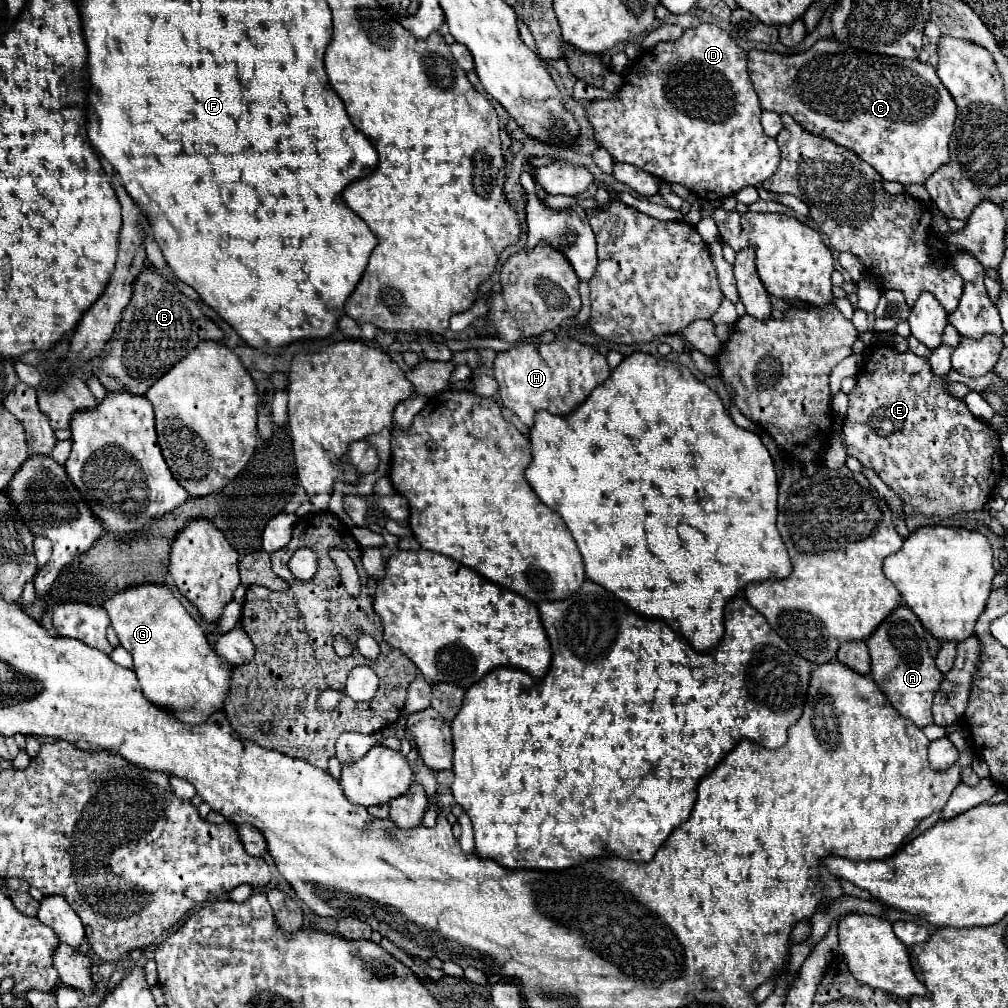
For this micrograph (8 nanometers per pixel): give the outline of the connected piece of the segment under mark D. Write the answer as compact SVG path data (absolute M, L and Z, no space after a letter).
M702 23L696 29L684 31L680 39L676 39L676 41L660 41L651 50L644 51L643 54L632 63L628 77L624 77L624 85L620 89L620 97L618 99L594 99L586 107L586 115L588 115L588 119L590 119L590 123L594 125L594 131L596 131L594 133L596 141L602 147L606 147L608 153L616 161L630 163L630 165L638 165L642 171L646 171L646 173L650 173L650 175L654 175L654 177L658 177L662 181L680 183L686 189L690 189L694 195L698 195L700 199L704 199L704 201L720 201L722 197L736 195L746 185L760 185L760 183L764 183L764 179L772 177L772 173L780 165L780 149L776 145L776 139L768 137L762 131L762 125L760 125L760 113L762 113L762 109L760 109L756 91L754 91L752 81L750 81L748 71L746 71L746 51L740 49L728 37L726 31L722 31L714 23Z

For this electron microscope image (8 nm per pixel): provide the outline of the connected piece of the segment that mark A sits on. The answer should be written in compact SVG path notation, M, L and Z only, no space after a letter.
M898 605L888 619L884 619L876 631L866 639L872 669L870 675L878 683L878 687L886 693L888 701L896 711L908 719L912 719L920 729L932 725L932 699L942 683L942 671L938 671L934 657L930 655L926 629L914 611L906 605Z

